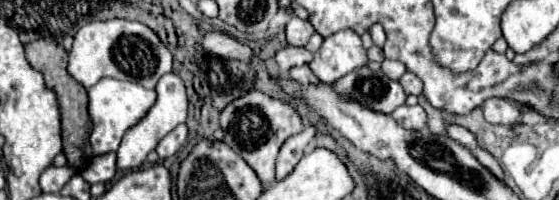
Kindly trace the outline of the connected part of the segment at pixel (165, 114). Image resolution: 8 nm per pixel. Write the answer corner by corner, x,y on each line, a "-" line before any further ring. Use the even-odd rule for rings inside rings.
167,73
159,79
157,83
157,101
155,105
147,111
147,115
133,125
121,139
121,145
117,149
117,169
121,171
131,171
131,169
139,169
147,155
157,147
157,143
169,133
173,131
173,127
177,127
179,123
185,123
187,119
187,95
185,95
185,83
181,81
179,75
175,73

